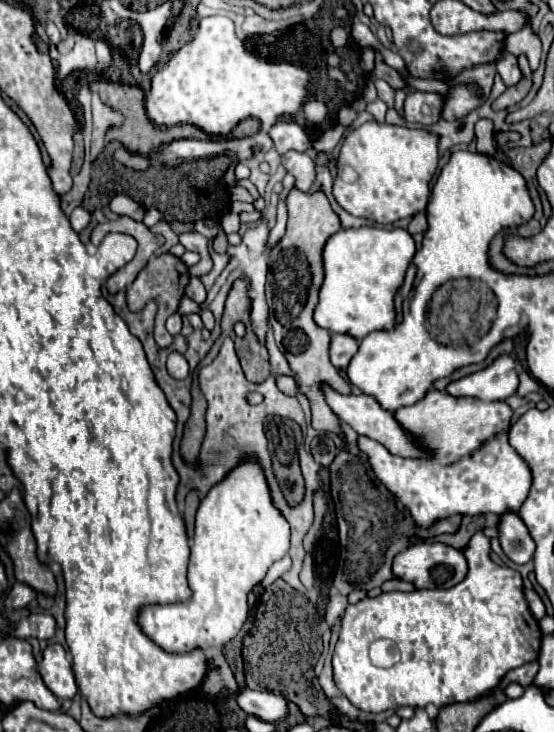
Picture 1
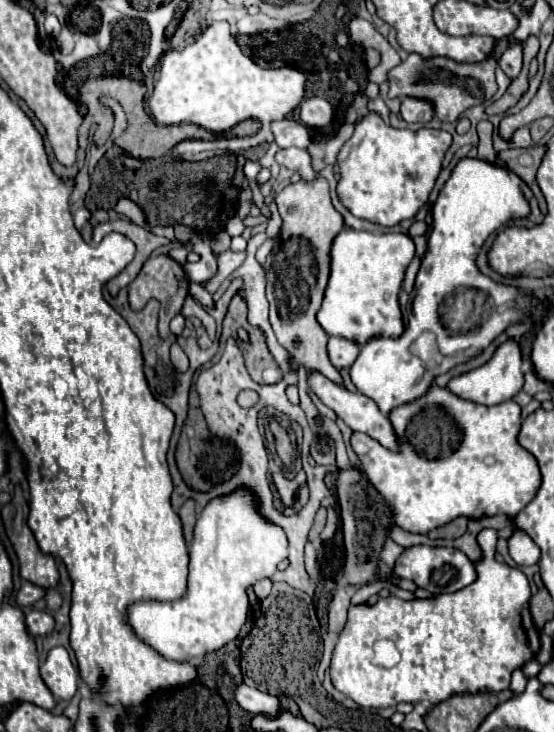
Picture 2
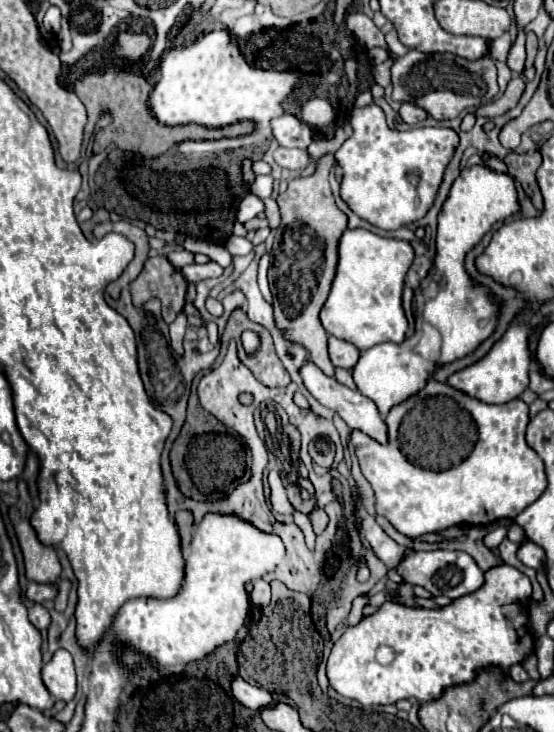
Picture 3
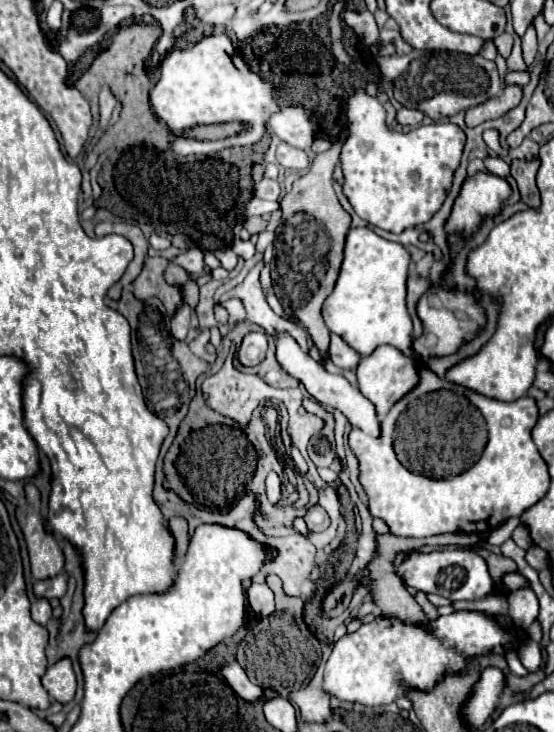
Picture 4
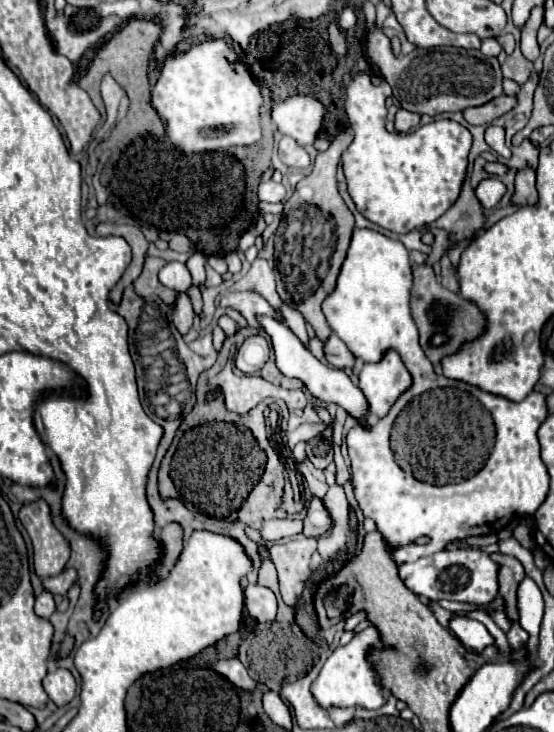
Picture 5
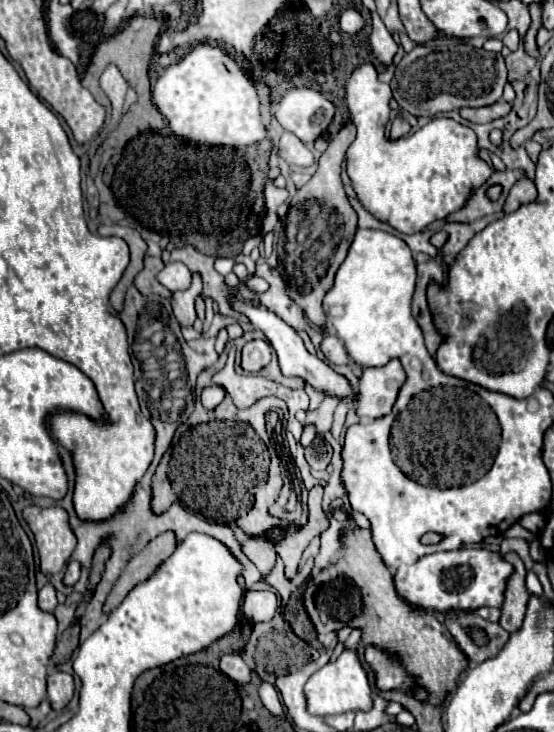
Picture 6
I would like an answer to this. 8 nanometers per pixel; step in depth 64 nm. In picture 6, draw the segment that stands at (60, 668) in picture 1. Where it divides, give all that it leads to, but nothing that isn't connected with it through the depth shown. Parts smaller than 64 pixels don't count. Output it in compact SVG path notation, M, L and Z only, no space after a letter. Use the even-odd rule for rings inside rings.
M54 672L48 676L48 700L54 710L62 710L74 694L74 678L66 672Z

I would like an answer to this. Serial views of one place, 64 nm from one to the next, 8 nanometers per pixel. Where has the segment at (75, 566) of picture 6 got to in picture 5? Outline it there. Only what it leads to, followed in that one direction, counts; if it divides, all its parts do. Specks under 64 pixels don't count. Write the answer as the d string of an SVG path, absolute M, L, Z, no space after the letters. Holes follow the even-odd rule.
M66 568L66 570L62 570L58 576L52 576L52 578L42 580L42 586L44 586L44 590L48 590L48 592L52 592L52 594L66 596L66 592L68 592L68 588L72 586L74 580L76 580L76 570L74 570L74 568Z

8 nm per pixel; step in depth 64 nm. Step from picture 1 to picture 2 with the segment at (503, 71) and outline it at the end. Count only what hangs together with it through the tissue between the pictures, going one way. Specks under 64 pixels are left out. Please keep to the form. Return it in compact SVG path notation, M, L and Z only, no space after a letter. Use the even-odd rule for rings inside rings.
M514 44L510 46L500 58L498 58L498 66L504 70L504 74L514 80L520 70L522 70L522 44Z

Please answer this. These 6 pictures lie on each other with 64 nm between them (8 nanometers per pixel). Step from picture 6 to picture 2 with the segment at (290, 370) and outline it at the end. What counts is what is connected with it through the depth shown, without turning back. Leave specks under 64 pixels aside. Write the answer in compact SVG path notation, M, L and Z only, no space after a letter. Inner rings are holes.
M314 372L314 374L308 376L308 384L310 384L312 392L314 392L328 408L332 408L332 410L336 412L336 416L342 418L354 432L364 432L364 434L368 434L370 438L378 440L384 448L396 450L396 432L392 432L392 422L388 420L386 414L382 414L382 412L378 410L378 406L376 406L376 402L374 402L372 398L368 398L368 396L364 396L364 394L360 394L360 392L348 392L346 388L336 386L334 382L330 382L328 378L324 378L324 376L318 374L318 372Z

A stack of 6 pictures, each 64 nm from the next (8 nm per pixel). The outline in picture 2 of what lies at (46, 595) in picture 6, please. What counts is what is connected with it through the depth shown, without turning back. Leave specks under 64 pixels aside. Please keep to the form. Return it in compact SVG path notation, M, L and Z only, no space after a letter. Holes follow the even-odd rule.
M33 608L26 615L26 628L32 636L48 636L54 629L55 621L51 614Z

